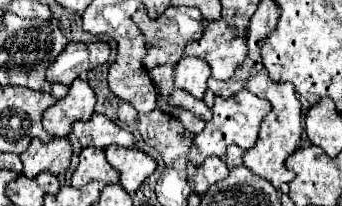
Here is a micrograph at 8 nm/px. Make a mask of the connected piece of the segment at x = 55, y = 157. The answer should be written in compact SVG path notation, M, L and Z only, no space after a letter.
M52 138L50 142L32 140L26 152L20 154L24 170L22 174L28 178L34 178L40 172L52 172L54 176L64 174L70 166L72 158L72 146L66 138Z

